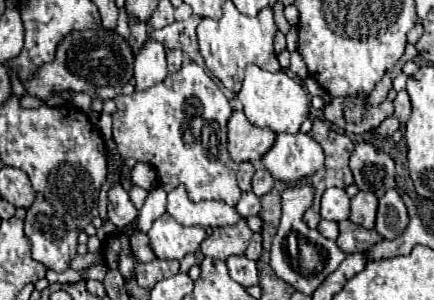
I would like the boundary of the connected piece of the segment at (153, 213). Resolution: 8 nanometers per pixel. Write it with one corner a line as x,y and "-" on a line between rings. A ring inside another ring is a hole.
161,185
153,187
153,189
149,191
149,197
147,197
143,209
139,211
137,229
143,231
143,233
147,233
149,227
151,227
151,223
153,223
159,215
165,213
165,205
167,205
167,193
163,191

